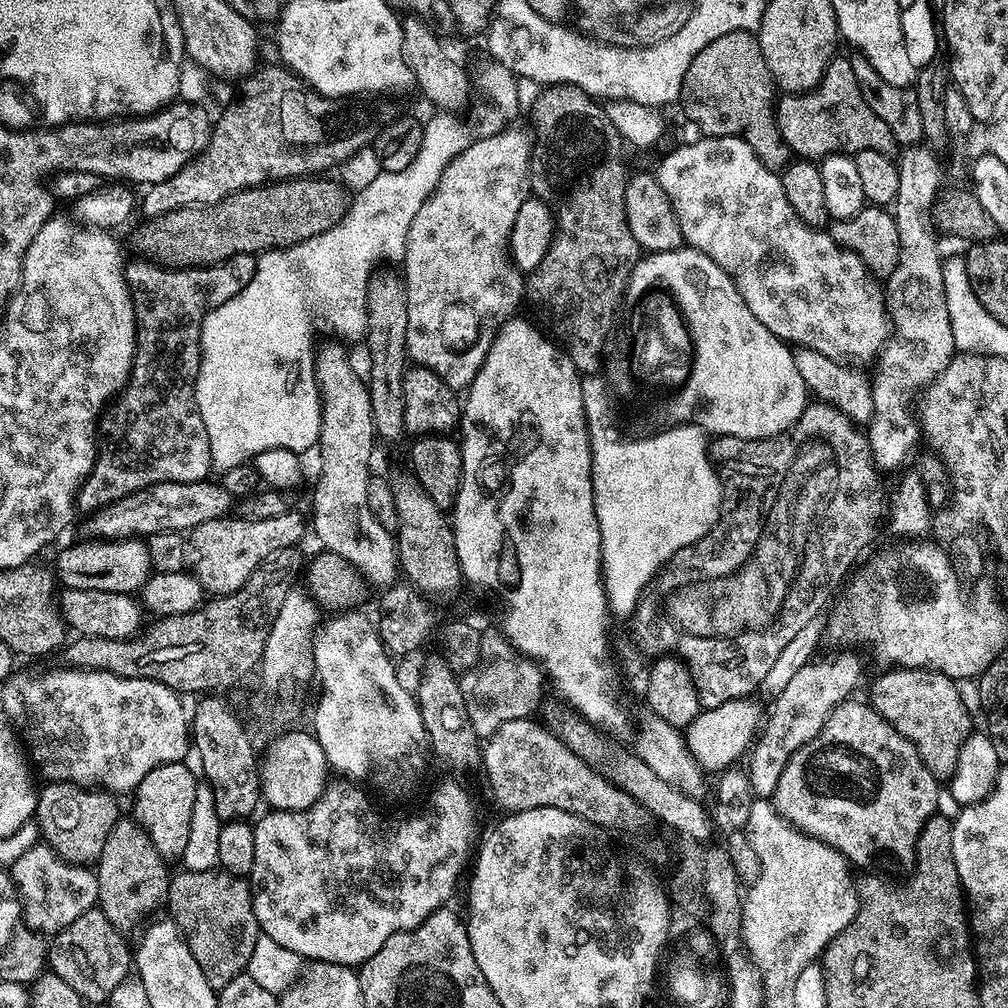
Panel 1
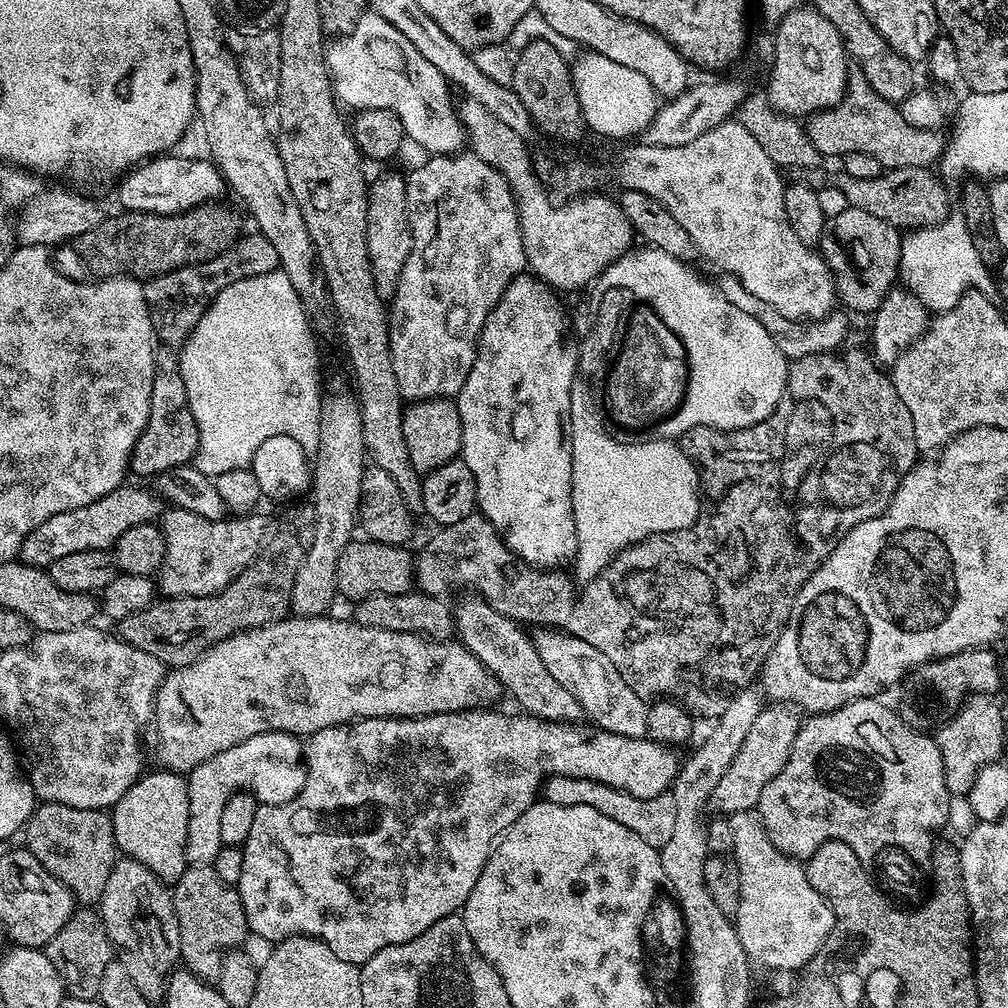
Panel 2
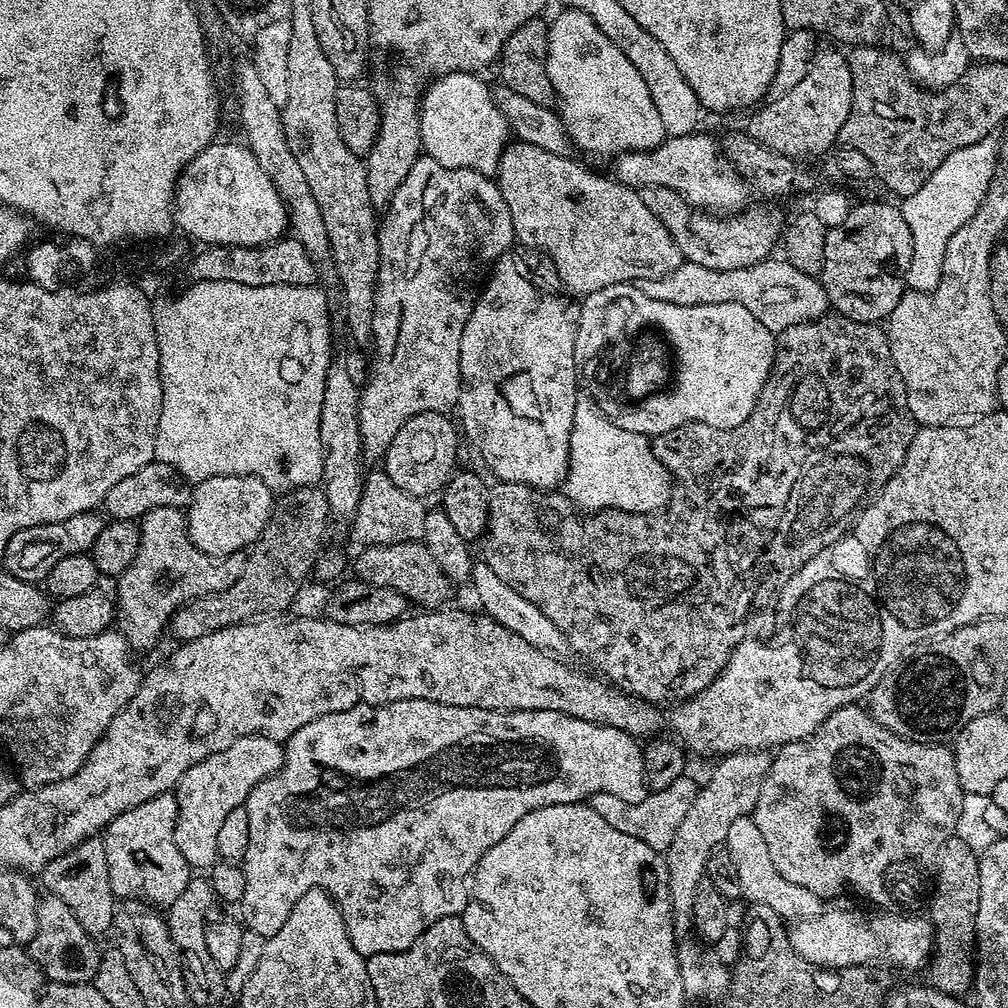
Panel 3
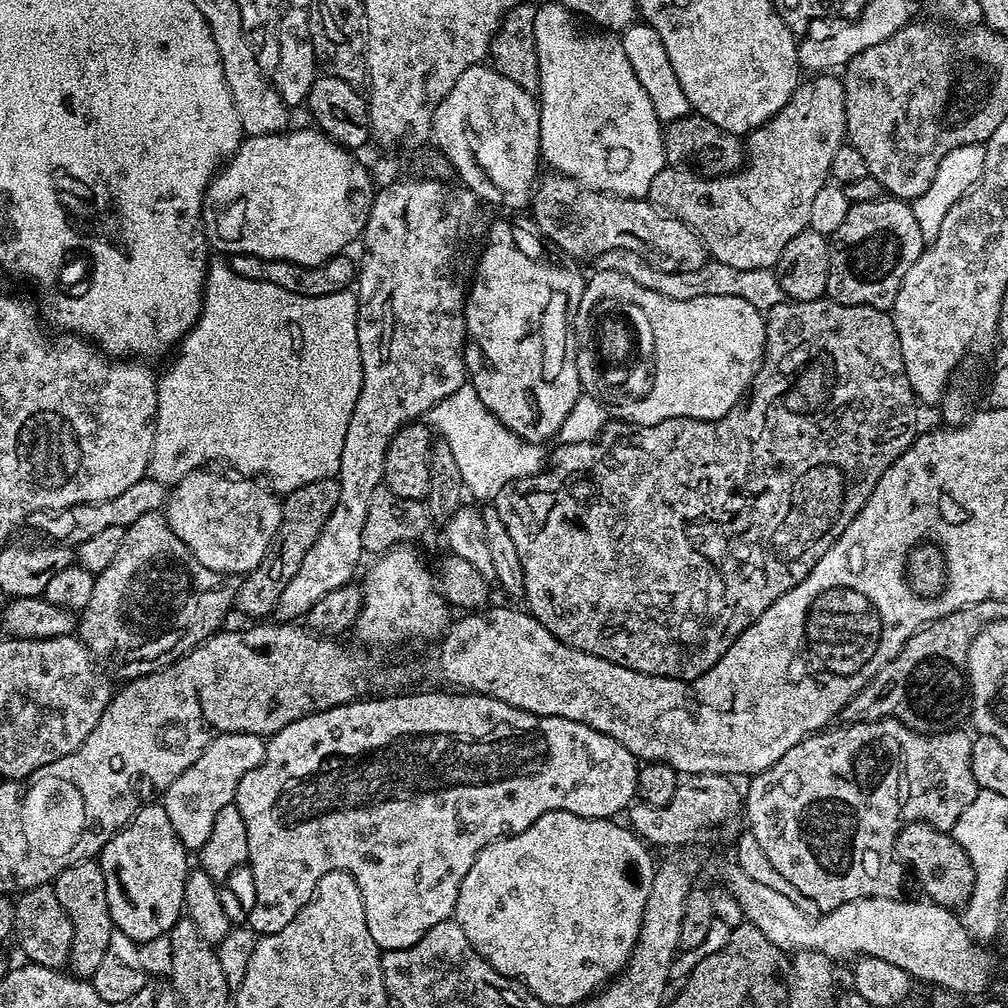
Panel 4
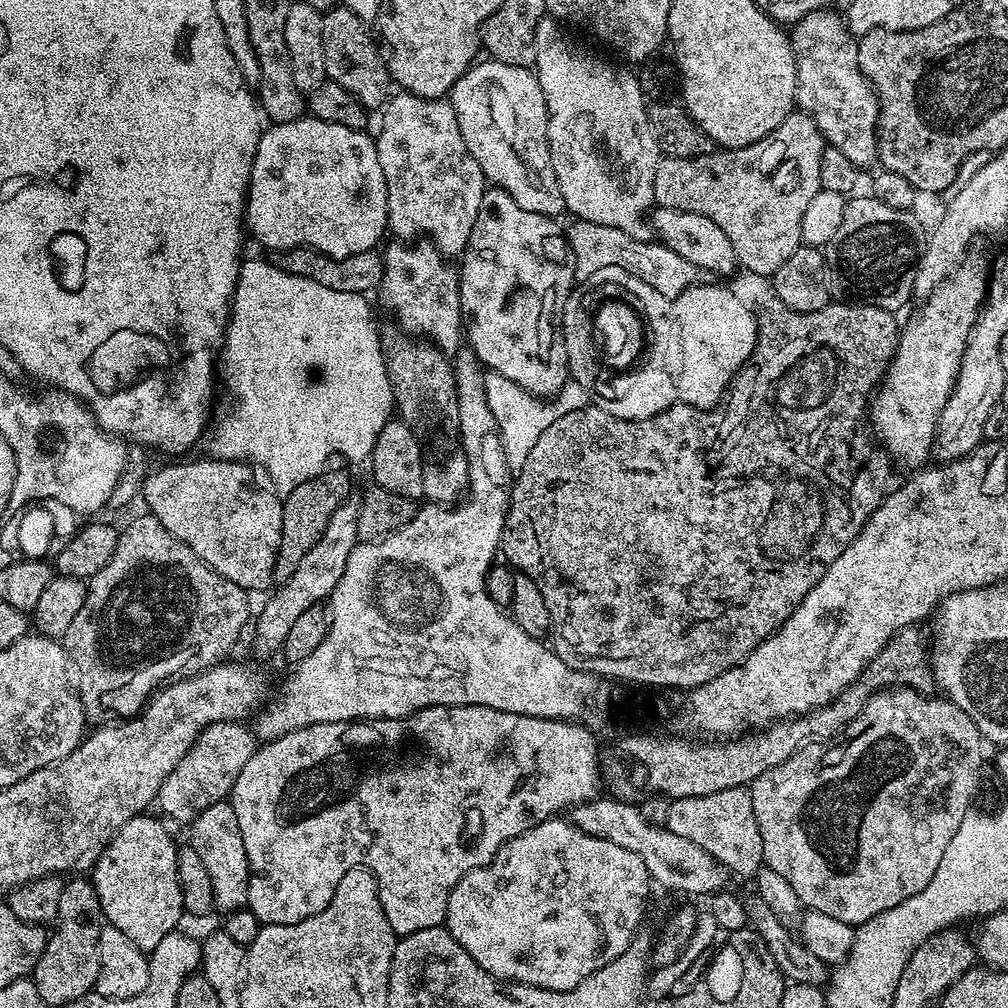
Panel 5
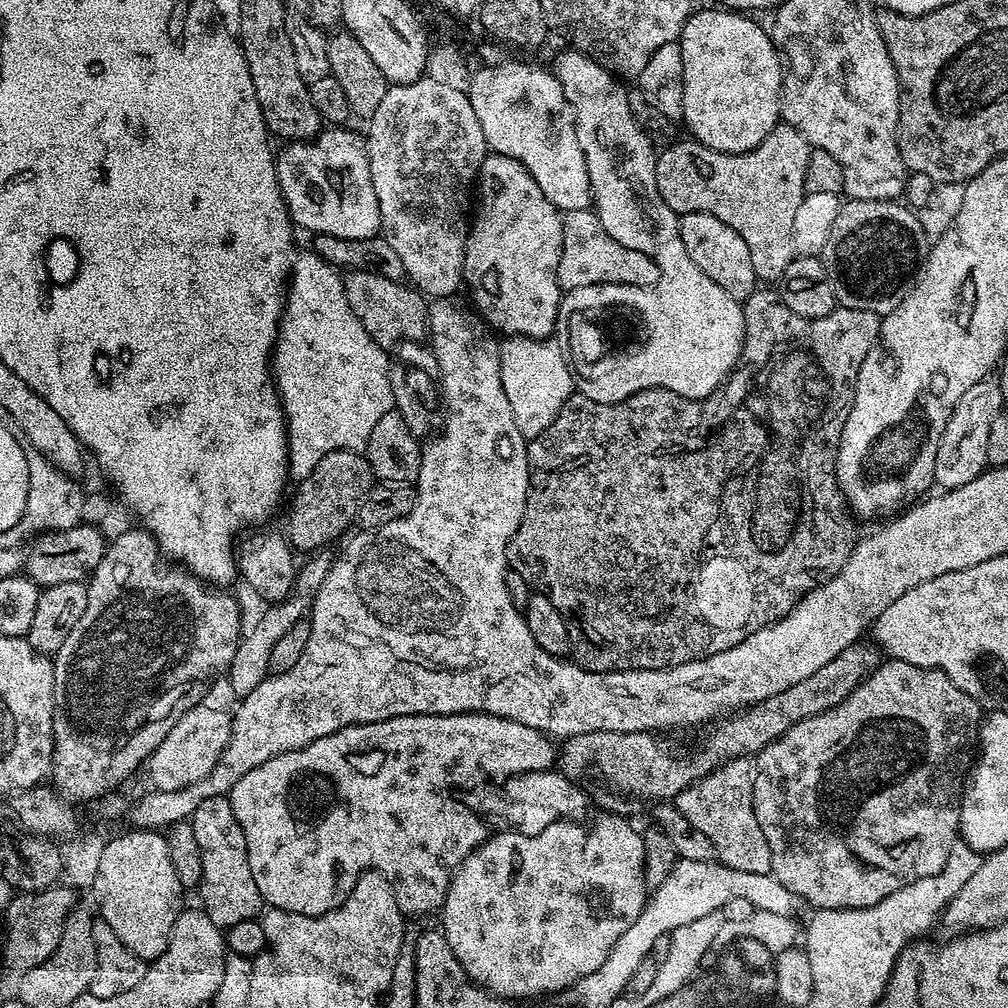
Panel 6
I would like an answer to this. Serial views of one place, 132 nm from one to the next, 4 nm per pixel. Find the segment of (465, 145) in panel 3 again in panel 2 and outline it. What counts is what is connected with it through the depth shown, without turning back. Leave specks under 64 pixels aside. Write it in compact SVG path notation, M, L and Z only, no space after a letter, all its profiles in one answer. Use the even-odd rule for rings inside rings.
M371 10L365 11L352 32L335 37L327 45L326 59L328 73L332 76L332 90L341 105L349 104L352 110L394 110L394 114L402 118L405 137L411 143L413 140L418 147L425 148L432 156L450 156L459 153L465 147L464 129L460 127L460 117L454 100L452 104L453 89L448 80L442 74L438 74L437 68L430 66L430 62L426 62L426 58L422 58L422 54L414 50L414 45L406 39L406 34L402 34L402 30L394 30L394 26L386 22L386 18Z

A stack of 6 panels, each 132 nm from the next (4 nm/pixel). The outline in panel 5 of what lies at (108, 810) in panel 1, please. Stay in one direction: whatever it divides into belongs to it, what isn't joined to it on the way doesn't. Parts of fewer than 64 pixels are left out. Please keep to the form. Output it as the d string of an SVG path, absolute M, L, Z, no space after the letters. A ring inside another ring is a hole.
M80 874L73 875L65 883L62 898L58 898L58 914L54 921L56 933L53 931L49 935L42 958L38 958L30 977L38 994L49 1006L74 1002L95 989L98 978L98 938L104 923L104 911L91 879Z

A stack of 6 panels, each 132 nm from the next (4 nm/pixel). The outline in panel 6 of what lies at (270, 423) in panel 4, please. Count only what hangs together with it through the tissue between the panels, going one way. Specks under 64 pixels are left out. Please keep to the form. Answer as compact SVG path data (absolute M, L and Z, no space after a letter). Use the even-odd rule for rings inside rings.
M315 250L303 252L301 251L292 262L292 274L286 284L284 318L280 322L280 333L276 336L276 346L270 365L270 371L274 377L276 390L280 397L280 405L284 408L284 419L288 425L288 470L291 479L296 482L305 480L314 470L314 466L318 466L318 462L322 462L322 458L326 458L326 454L331 452L363 453L370 442L370 434L374 430L374 425L382 419L382 414L391 412L394 408L392 387L388 377L388 369L390 367L389 353L385 349L380 348L378 342L374 342L374 338L370 338L366 326L362 326L362 322L358 322L354 310L350 310L350 302L346 302L341 273L334 270L331 264L326 263Z

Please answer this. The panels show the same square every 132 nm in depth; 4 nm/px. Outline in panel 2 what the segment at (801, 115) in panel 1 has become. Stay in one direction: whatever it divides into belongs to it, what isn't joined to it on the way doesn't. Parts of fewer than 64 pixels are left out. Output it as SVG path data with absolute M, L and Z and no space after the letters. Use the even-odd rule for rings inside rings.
M852 62L848 65L848 81L844 97L837 102L834 108L827 108L824 112L814 112L807 117L806 127L808 129L808 141L814 146L814 150L820 152L821 157L836 156L843 158L848 152L861 152L871 154L878 158L881 169L889 168L926 168L935 165L944 154L946 147L945 137L940 137L939 131L928 131L916 129L907 124L906 119L900 113L899 107L892 104L882 94L878 94L866 82L866 74L862 74L860 65Z

